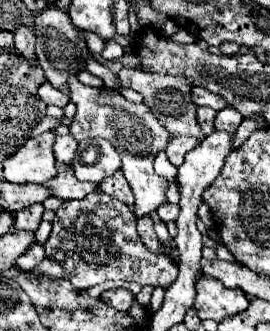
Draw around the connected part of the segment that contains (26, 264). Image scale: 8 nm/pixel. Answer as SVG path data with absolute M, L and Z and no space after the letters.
M35 243L27 253L23 253L19 259L17 259L17 269L21 269L21 271L33 271L33 267L37 267L39 263L41 263L41 259L43 259L43 245L39 245L39 243Z

